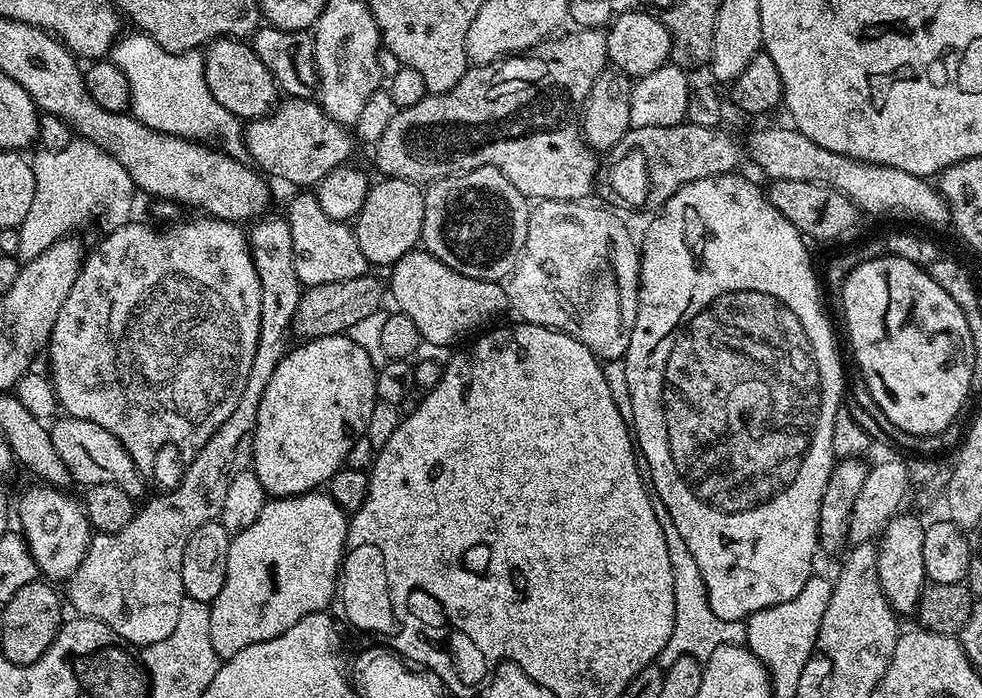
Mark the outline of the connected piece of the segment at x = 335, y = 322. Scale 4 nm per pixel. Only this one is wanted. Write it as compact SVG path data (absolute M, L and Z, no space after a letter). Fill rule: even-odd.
M375 274L346 278L346 282L322 282L322 286L305 287L300 293L298 310L294 310L291 335L303 342L347 333L355 329L362 318L370 318L370 314L381 311L384 296L386 300L385 281L380 281Z

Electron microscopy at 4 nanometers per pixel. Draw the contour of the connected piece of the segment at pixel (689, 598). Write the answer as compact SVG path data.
M657 503L656 517L666 534L666 550L670 550L670 566L674 570L674 630L670 634L670 642L666 642L666 646L660 651L658 657L660 667L668 668L683 656L706 658L723 644L744 644L748 638L745 621L723 620L718 618L718 614L714 614L714 610L710 610L702 570L698 570L698 562L694 562L694 554L690 554L690 546L686 546L678 526L674 526L670 510Z

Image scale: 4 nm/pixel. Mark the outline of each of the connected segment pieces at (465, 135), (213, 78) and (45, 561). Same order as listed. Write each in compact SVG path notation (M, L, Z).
M585 26L579 30L572 31L576 32L562 37L561 40L553 39L547 45L547 47L549 46L548 60L543 60L540 56L532 56L536 54L513 54L489 64L478 64L469 67L468 71L464 73L464 77L458 82L458 86L454 86L449 92L426 95L422 98L422 102L414 102L414 106L406 106L393 111L394 114L389 118L388 125L381 130L380 137L376 140L376 168L380 171L379 175L393 180L412 180L414 183L424 186L443 177L451 176L458 172L469 172L489 164L491 168L496 168L502 174L506 174L506 178L510 178L510 182L514 182L514 186L518 186L520 193L527 196L529 201L587 201L591 197L588 195L594 192L598 184L598 156L597 153L593 152L592 147L584 142L580 130L580 118L584 111L586 98L590 94L590 86L594 86L598 74L602 74L608 64L608 33L600 28L587 28Z
M221 38L205 47L204 54L204 73L206 74L206 86L210 86L210 94L230 114L234 114L237 120L247 122L257 120L259 116L267 116L278 103L278 89L276 79L266 70L262 58L252 49L251 43L245 42L240 38Z
M39 486L28 488L20 497L14 500L14 516L20 519L18 525L24 541L28 543L37 569L49 581L67 581L72 572L82 562L88 549L90 525L84 514L81 501L70 497L56 486Z

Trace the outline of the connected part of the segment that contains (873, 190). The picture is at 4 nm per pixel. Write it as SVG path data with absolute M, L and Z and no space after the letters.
M787 127L760 128L749 134L748 144L746 140L747 159L749 156L768 175L769 181L797 180L826 184L846 194L846 198L850 198L861 213L867 215L869 212L872 216L892 216L897 212L920 224L949 223L948 201L939 187L928 185L931 183L925 177L906 174L906 170L894 170L894 166L864 164L861 160L834 154L826 150L826 146L818 146L818 142L810 142L810 138L796 131L795 127Z

